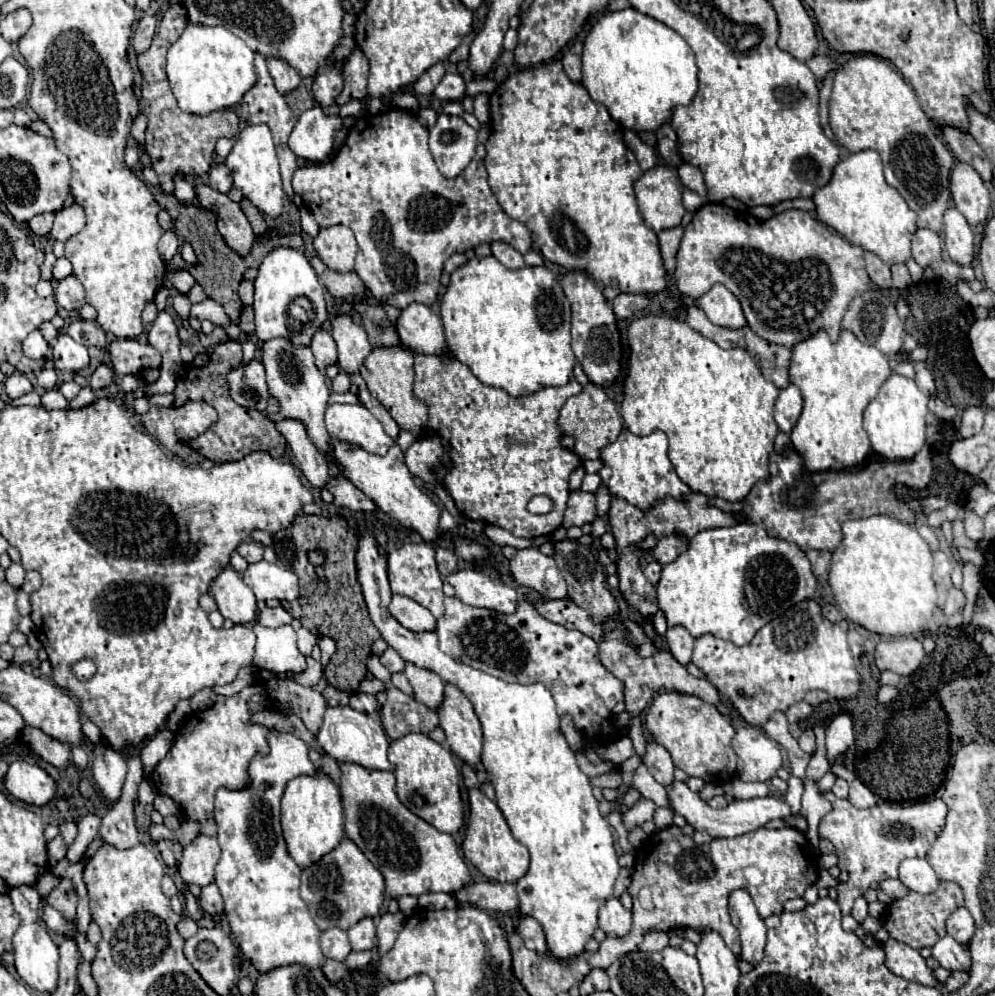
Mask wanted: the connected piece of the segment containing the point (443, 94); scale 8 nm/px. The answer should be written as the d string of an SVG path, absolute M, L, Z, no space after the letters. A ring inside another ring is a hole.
M445 74L433 92L439 100L462 100L465 111L473 112L473 97L465 94L465 80L459 74Z

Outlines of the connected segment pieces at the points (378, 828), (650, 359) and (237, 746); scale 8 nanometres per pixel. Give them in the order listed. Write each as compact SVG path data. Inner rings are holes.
M341 764L341 772L345 834L383 874L387 896L419 896L425 892L453 894L469 884L471 874L459 854L455 838L439 832L399 802L393 772L367 770L357 764Z
M667 316L637 318L629 326L629 346L629 374L623 384L625 398L621 404L621 416L629 432L647 436L653 430L663 430L669 438L669 454L677 476L693 492L709 498L739 502L759 480L769 478L769 454L779 432L773 420L779 388L763 378L747 350L725 350L701 336L685 320Z
M253 682L251 686L245 686L239 694L233 694L233 696L227 696L227 698L217 696L213 706L209 706L207 710L199 710L199 712L191 714L189 718L185 718L185 722L177 730L173 748L167 752L167 756L157 764L157 768L153 772L151 780L153 780L155 788L157 788L157 792L173 798L179 804L185 820L199 822L199 826L201 826L199 834L217 836L217 824L213 820L213 798L215 798L215 792L219 788L229 788L229 790L243 790L243 788L247 788L247 784L249 784L249 774L247 774L249 762L255 758L257 752L269 754L267 736L269 736L271 730L267 726L263 726L263 724L253 724L251 722L251 712L249 712L249 706L247 706L249 698L255 696L255 694L267 696L267 686L259 684L259 682Z

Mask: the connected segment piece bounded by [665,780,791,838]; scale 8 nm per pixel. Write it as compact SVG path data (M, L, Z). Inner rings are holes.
M673 780L671 786L665 786L665 790L667 790L667 796L669 796L671 810L681 814L695 830L699 830L699 832L703 832L711 838L733 838L733 836L739 836L739 834L745 834L745 832L753 832L753 830L765 826L765 822L769 822L769 820L791 816L789 806L785 802L781 802L777 796L751 798L751 800L733 800L733 802L729 802L727 808L715 810L705 800L701 800L697 792L691 792L685 782Z

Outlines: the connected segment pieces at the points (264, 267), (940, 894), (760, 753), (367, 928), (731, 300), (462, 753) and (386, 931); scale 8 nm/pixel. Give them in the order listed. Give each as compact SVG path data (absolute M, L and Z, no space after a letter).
M277 248L265 256L255 280L255 334L261 342L287 338L295 344L311 344L313 334L327 320L325 286L319 282L307 256L293 248Z
M939 882L939 888L933 894L909 892L905 898L895 900L883 916L883 928L889 930L891 938L905 942L917 950L923 946L933 946L939 938L945 936L945 920L959 906L963 906L961 888L953 882Z
M739 726L731 746L737 754L737 776L745 782L767 782L781 768L783 756L777 744L761 728Z
M363 918L347 930L353 950L371 950L375 946L375 924L371 918Z
M715 284L709 292L705 292L697 300L697 306L717 326L723 326L723 328L743 328L747 324L739 300L723 284Z
M445 686L445 700L439 708L439 726L447 736L447 746L465 764L475 768L481 760L483 734L479 718L469 698L455 686Z
M397 912L397 914L383 914L379 924L377 924L377 950L379 954L385 954L387 950L391 950L391 946L395 944L395 938L399 934L399 930L405 924L405 914Z

